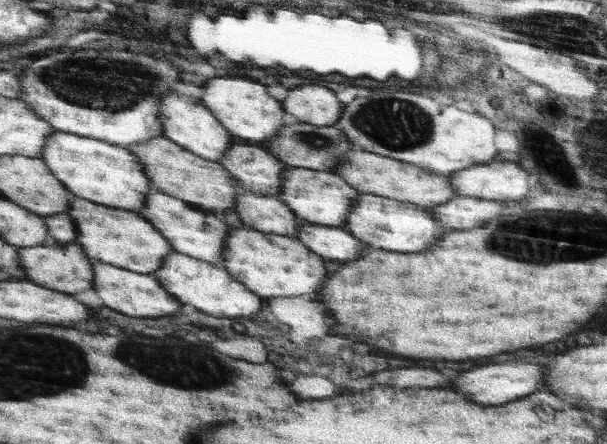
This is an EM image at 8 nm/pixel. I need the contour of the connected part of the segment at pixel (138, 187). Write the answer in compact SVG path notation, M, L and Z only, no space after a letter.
M58 131L46 143L43 158L48 162L50 170L65 182L71 193L98 204L140 211L149 205L148 195L157 191L147 175L144 162L127 145Z

